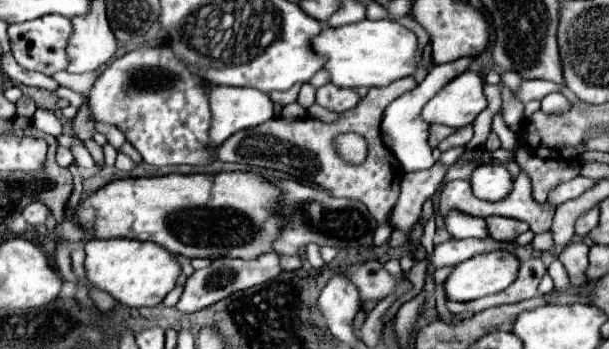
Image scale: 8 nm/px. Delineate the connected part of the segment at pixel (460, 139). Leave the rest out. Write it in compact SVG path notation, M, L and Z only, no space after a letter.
M464 126L456 134L442 140L438 148L440 148L440 152L446 152L448 148L454 148L454 146L466 146L470 140L472 140L472 126Z

